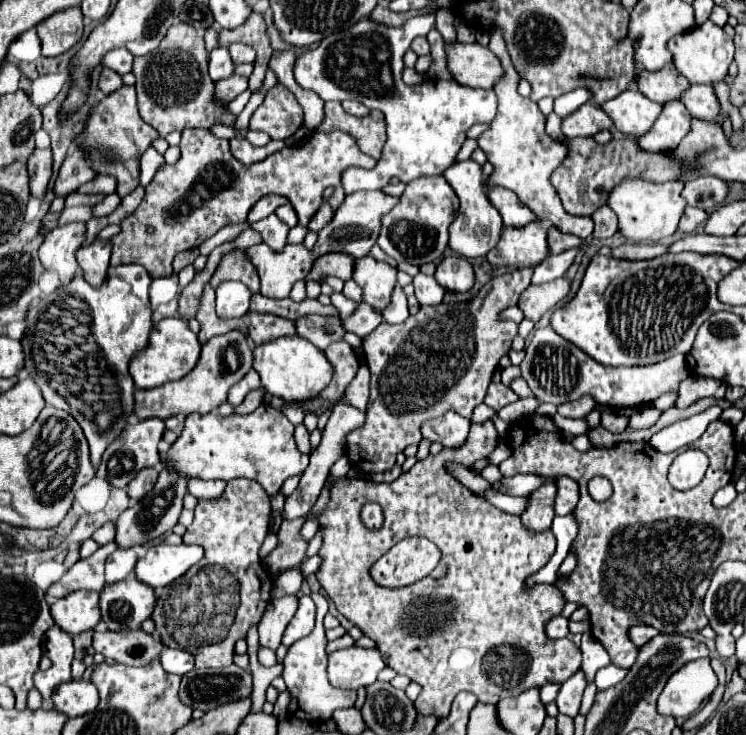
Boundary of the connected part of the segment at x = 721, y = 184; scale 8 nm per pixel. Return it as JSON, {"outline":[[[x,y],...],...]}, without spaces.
{"outline":[[[697,177],[685,183],[683,197],[691,207],[703,207],[707,213],[717,209],[729,195],[729,185],[719,177]]]}

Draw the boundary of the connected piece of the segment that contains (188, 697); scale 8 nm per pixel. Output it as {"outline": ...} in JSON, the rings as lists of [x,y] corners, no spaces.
{"outline":[[[229,665],[229,667],[221,667],[221,669],[205,669],[205,673],[199,673],[199,669],[193,669],[189,675],[183,675],[179,699],[181,699],[181,703],[189,705],[191,709],[209,711],[209,709],[217,709],[219,705],[225,705],[229,701],[249,699],[251,691],[253,691],[251,673],[237,665]]]}

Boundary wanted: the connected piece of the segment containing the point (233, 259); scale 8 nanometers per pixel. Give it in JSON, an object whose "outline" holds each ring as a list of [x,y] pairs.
{"outline":[[[247,249],[225,253],[225,257],[217,265],[217,269],[215,269],[215,273],[213,273],[213,277],[211,277],[209,283],[213,287],[219,287],[223,281],[245,283],[253,293],[257,293],[261,289],[259,277],[257,277],[257,269],[253,265],[249,265]]]}

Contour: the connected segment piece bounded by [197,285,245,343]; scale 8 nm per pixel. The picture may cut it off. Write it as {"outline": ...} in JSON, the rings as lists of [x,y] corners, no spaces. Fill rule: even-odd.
{"outline":[[[211,285],[205,287],[203,297],[201,297],[201,307],[197,313],[197,321],[201,323],[201,331],[199,331],[199,341],[207,343],[213,335],[223,335],[229,333],[231,329],[239,329],[243,331],[245,325],[241,321],[221,321],[215,313],[215,289]]]}

